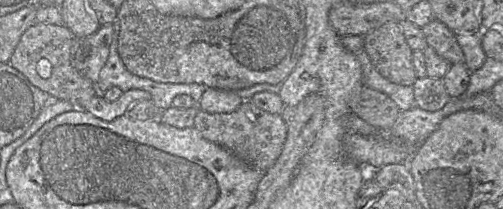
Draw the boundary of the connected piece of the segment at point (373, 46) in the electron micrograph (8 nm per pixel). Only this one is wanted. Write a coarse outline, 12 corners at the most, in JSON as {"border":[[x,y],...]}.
{"border":[[399,22],[368,33],[364,49],[387,80],[417,80]]}

